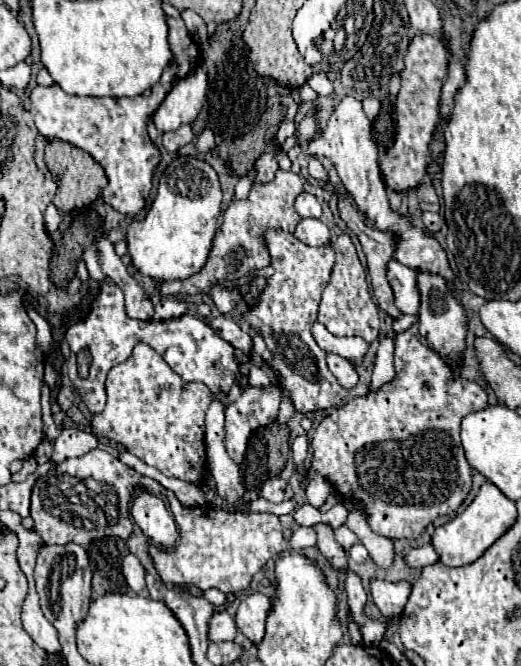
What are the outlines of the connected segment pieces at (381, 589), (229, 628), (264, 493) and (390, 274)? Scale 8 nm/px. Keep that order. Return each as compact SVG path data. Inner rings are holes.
M373 580L371 582L371 596L375 604L379 606L381 614L385 618L391 618L395 614L401 614L409 596L411 596L411 582L401 581L399 583L383 582L383 580Z
M219 610L213 614L209 622L209 640L221 642L221 640L233 640L237 634L235 618L227 610Z
M269 478L261 488L261 498L269 500L273 504L279 504L279 502L291 500L293 492L291 492L289 484L283 478Z
M391 260L387 264L387 280L395 292L395 304L403 314L417 314L419 310L419 290L417 272Z

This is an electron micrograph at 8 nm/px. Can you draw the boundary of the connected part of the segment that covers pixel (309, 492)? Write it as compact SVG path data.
M311 474L309 486L307 486L307 490L305 490L305 496L307 496L309 504L311 504L313 508L321 508L321 506L325 504L325 500L327 500L329 494L331 494L329 482L327 482L321 474Z

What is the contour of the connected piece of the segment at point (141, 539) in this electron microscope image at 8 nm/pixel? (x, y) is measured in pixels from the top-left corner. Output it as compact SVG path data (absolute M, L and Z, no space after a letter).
M135 528L135 536L133 538L129 538L129 542L127 542L127 546L129 546L129 550L141 560L141 564L145 566L145 570L149 572L149 574L153 574L153 576L157 576L157 572L155 572L155 566L153 566L153 560L151 560L151 556L149 556L149 552L147 552L147 546L149 546L149 542L147 542L147 536L139 530L139 528Z

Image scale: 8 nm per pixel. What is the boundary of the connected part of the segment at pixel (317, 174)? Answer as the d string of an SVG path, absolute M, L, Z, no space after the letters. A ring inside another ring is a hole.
M309 158L309 174L321 182L329 182L329 174L325 170L325 166L317 160L317 158Z

